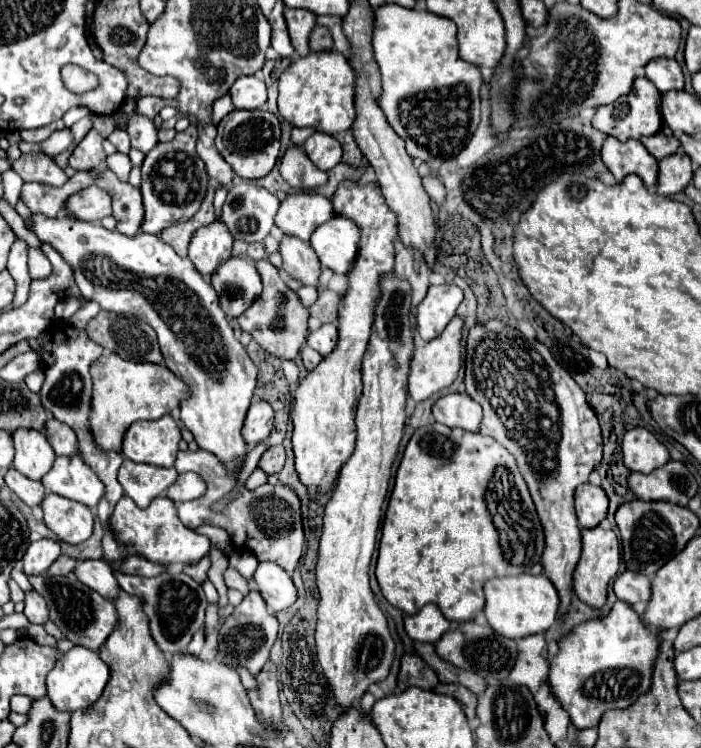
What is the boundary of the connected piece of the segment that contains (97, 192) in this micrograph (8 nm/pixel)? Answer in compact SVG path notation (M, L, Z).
M89 186L73 196L67 198L65 208L87 222L99 222L105 216L111 216L111 198L105 194L105 190L97 186Z

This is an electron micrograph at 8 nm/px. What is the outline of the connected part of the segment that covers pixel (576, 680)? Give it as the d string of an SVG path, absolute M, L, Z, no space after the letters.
M617 600L607 616L581 622L577 628L573 628L569 634L565 634L559 640L559 652L553 656L549 664L547 686L551 688L551 694L561 704L561 708L569 714L571 724L575 728L583 730L583 728L597 726L603 712L625 710L641 694L649 690L657 646L659 646L659 632L651 632L647 626L643 626L639 614L635 614L629 604Z

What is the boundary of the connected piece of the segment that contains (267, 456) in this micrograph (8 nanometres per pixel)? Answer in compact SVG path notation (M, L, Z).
M271 446L271 448L261 456L261 460L259 460L259 468L261 468L267 476L281 472L283 464L285 464L285 450L283 450L283 446Z

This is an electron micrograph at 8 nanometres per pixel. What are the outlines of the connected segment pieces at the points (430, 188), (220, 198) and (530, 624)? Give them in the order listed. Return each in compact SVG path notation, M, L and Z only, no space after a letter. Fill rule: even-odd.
M423 176L423 188L425 188L425 192L429 194L429 198L433 202L441 204L445 200L445 188L435 176Z
M217 186L215 189L215 196L213 206L217 217L220 217L223 204L225 203L228 188L224 186Z
M523 572L523 574L507 576L507 578L491 578L483 584L483 590L485 590L487 622L495 634L501 634L505 638L517 640L529 634L545 632L557 618L559 594L553 582L545 574L533 576Z

